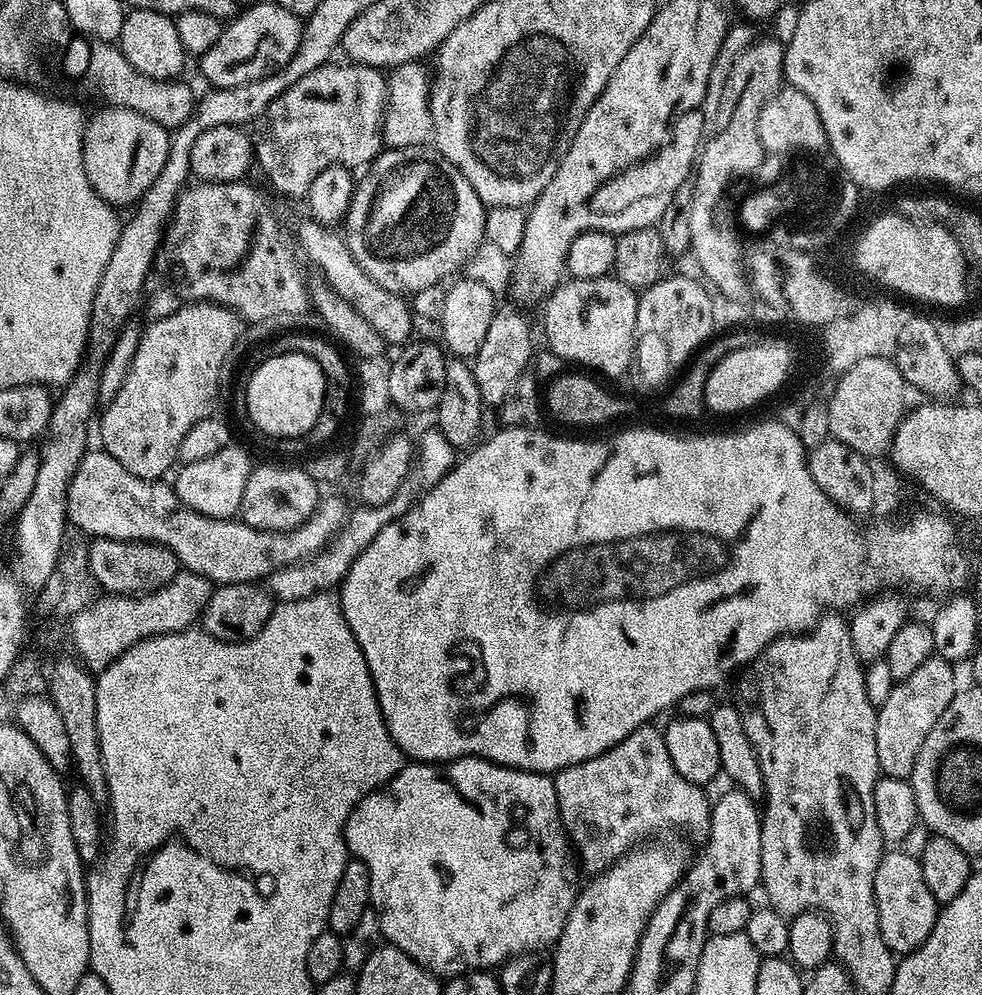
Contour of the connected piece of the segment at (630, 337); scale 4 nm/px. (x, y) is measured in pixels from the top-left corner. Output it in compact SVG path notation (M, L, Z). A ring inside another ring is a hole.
M611 275L585 280L568 278L555 285L547 296L548 301L544 304L544 336L554 355L572 364L581 364L584 367L581 369L601 372L604 376L620 376L624 371L629 371L634 360L638 299L632 288Z

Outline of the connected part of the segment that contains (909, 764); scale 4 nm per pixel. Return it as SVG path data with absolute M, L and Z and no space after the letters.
M939 658L922 662L914 674L893 683L886 702L876 708L874 746L878 750L880 770L885 777L893 780L908 780L911 777L918 750L922 750L922 742L926 742L926 734L930 734L934 722L938 722L942 710L950 706L952 697L958 691L952 668L949 661Z

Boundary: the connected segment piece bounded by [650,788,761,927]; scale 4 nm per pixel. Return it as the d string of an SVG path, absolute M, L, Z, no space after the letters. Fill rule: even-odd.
M730 788L730 791L724 793L716 802L713 801L709 809L709 818L706 822L708 828L708 836L706 844L702 851L695 857L700 864L691 863L690 866L694 870L692 874L684 873L688 880L688 890L671 891L664 896L664 901L669 904L669 908L663 908L657 911L652 919L651 925L658 922L666 922L668 918L676 918L676 910L684 906L686 898L692 896L694 892L702 892L708 894L710 886L722 887L722 897L728 899L733 895L743 895L747 891L756 888L759 885L760 878L760 846L758 839L758 819L760 816L759 809L754 806L753 797L747 793L741 792L738 788ZM668 910L674 910L674 916L668 916Z

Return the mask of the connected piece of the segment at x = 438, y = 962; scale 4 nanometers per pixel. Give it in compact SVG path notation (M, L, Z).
M461 758L453 760L451 763L436 763L436 762L408 762L399 769L396 777L389 780L387 784L376 789L375 792L368 793L363 796L356 807L353 808L348 821L344 823L344 842L345 845L355 859L360 860L365 864L365 868L369 874L369 890L371 907L376 907L376 912L380 915L380 932L385 936L387 943L393 948L402 950L410 957L411 960L427 968L429 972L440 978L451 978L459 976L462 972L471 972L473 970L492 970L504 963L505 960L511 960L512 957L521 954L531 953L533 950L540 950L543 944L551 945L553 942L560 939L564 923L568 920L568 915L572 909L574 899L574 887L572 888L572 864L568 861L568 852L570 856L570 841L565 833L564 826L560 822L560 811L558 810L558 802L556 801L556 785L553 777L548 774L539 772L521 772L518 768L505 768L502 764L494 764L491 760L482 760L479 758Z

